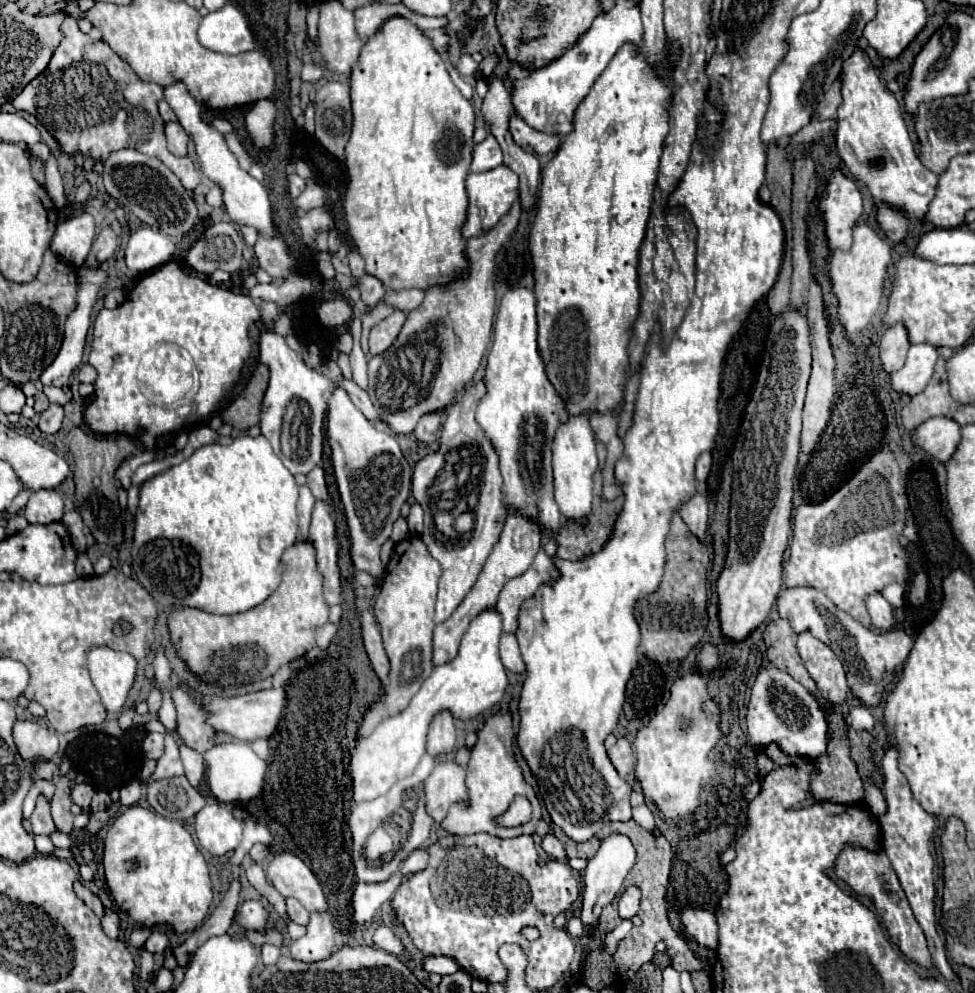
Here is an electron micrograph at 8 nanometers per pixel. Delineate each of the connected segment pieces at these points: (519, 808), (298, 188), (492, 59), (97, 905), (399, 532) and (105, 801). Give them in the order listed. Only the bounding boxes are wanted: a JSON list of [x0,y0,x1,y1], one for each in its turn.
[[496,797,532,827],[288,173,306,199],[480,53,500,77],[74,881,104,917],[392,517,408,541],[90,791,110,812]]

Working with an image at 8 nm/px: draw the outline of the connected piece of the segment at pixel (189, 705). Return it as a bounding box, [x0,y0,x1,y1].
[172,687,218,753]

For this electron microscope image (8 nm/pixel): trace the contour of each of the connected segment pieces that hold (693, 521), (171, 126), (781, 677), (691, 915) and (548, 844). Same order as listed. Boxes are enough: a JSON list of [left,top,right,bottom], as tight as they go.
[[680,493,708,541],[166,123,190,157],[746,663,826,759],[680,909,718,950],[542,833,566,863]]

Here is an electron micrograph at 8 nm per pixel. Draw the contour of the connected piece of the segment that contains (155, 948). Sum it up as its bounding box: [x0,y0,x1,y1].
[144,929,170,953]

